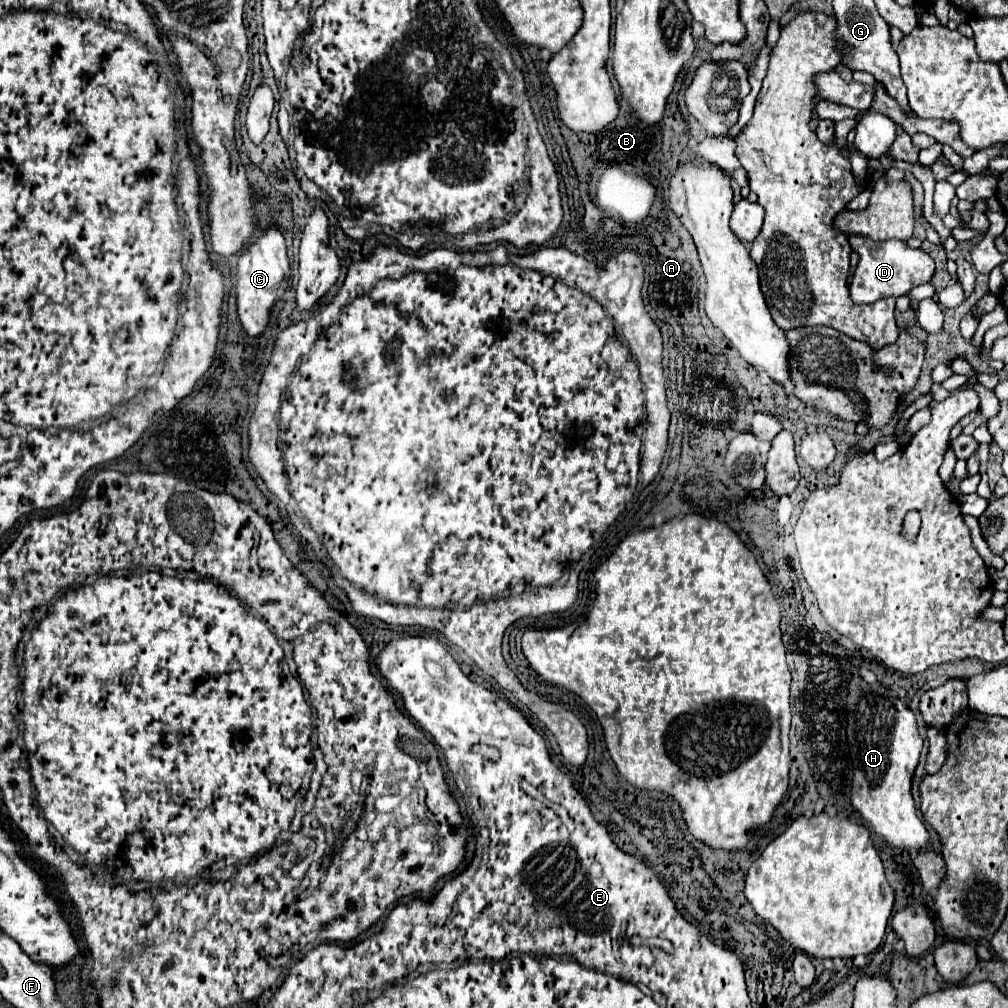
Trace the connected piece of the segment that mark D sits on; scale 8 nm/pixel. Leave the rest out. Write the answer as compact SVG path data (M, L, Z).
M849 235L847 239L851 249L859 253L859 265L855 269L855 277L851 285L851 299L855 303L875 303L877 299L883 297L907 295L913 287L927 283L933 277L933 269L935 269L933 259L925 251L911 249L907 243L899 239L873 241L863 235Z

